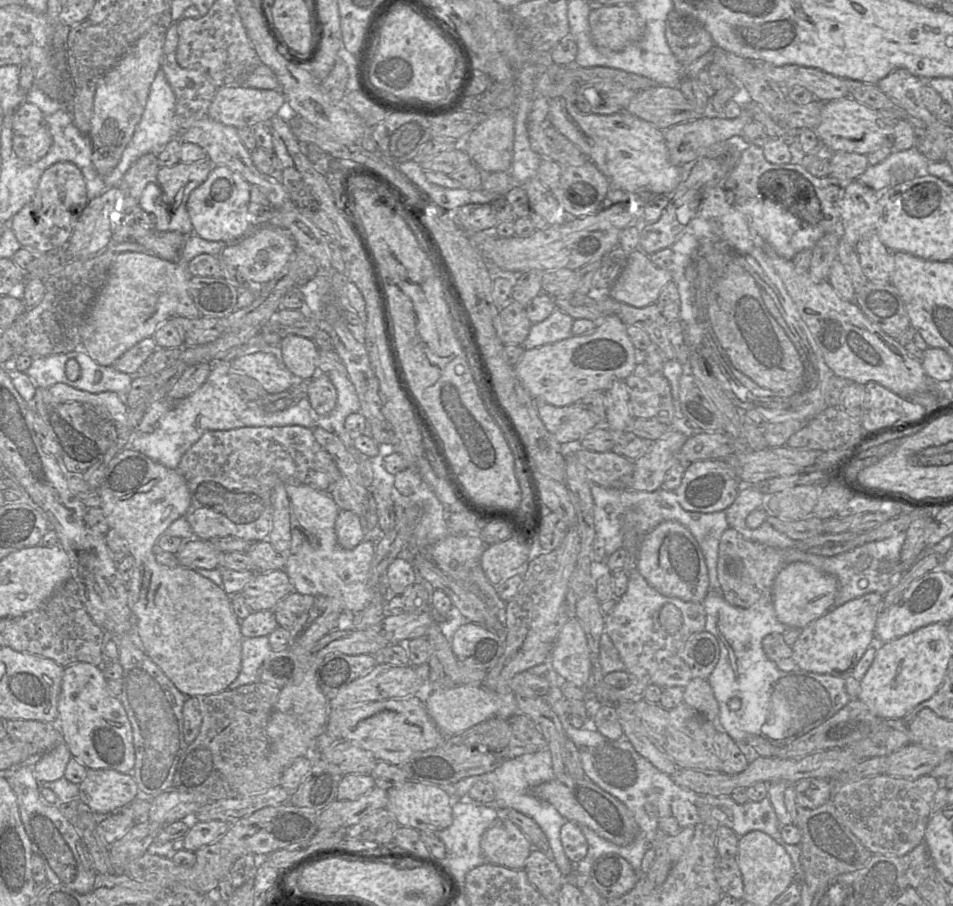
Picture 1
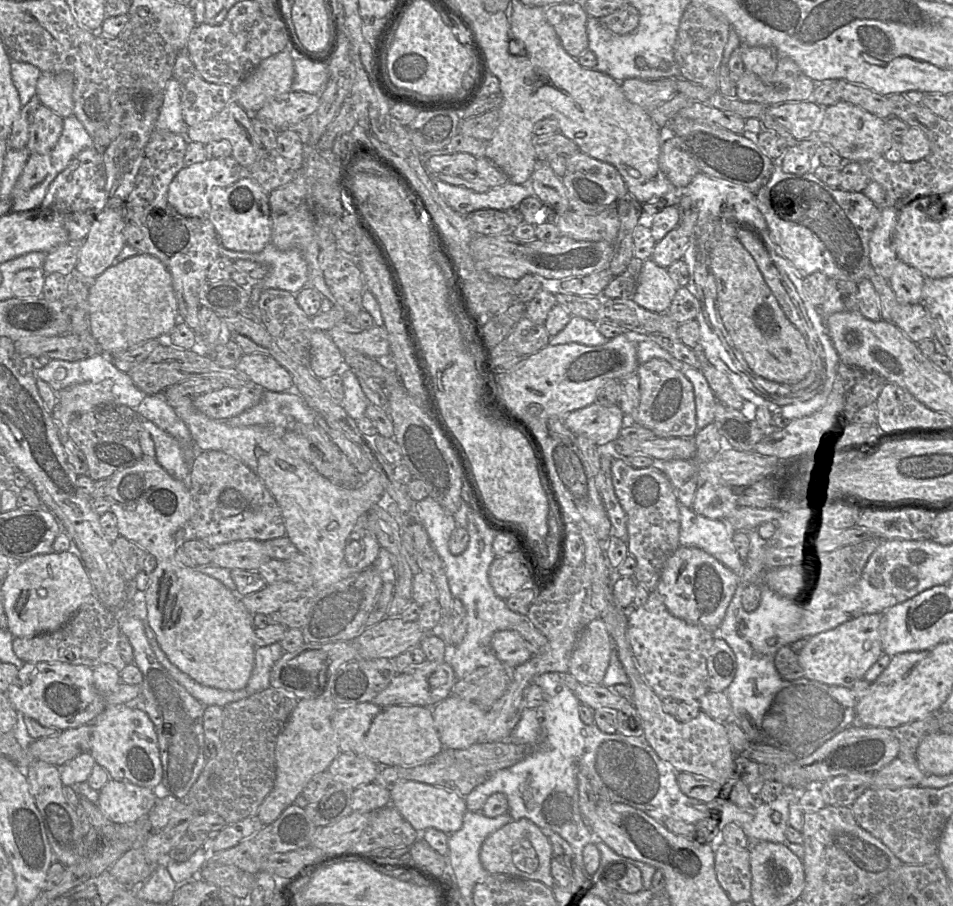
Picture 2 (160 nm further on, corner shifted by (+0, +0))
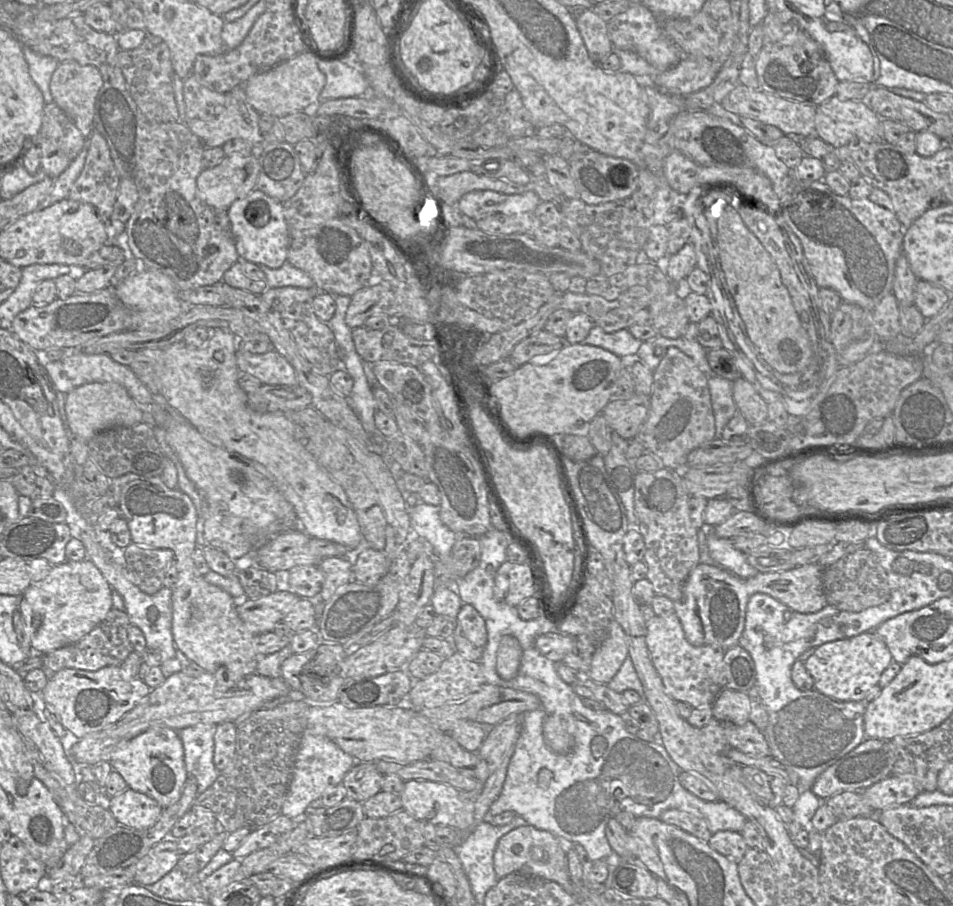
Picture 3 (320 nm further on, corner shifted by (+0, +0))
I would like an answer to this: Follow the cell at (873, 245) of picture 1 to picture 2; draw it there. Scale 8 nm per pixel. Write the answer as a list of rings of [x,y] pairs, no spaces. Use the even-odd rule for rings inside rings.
[[[898,260],[888,283],[899,303],[916,304],[921,302],[925,279],[917,269]]]

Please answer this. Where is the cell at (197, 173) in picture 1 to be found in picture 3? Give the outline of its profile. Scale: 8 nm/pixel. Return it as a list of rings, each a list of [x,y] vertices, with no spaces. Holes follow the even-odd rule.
[[[233,154],[197,178],[197,195],[207,205],[227,211],[230,205],[256,189],[259,173],[254,155]]]

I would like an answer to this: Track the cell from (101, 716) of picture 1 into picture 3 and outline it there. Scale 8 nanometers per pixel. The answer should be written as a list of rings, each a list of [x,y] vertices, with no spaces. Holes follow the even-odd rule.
[[[149,728],[116,749],[109,763],[123,777],[129,789],[154,799],[161,808],[175,804],[181,797],[187,778],[184,750],[177,732],[170,728]]]

